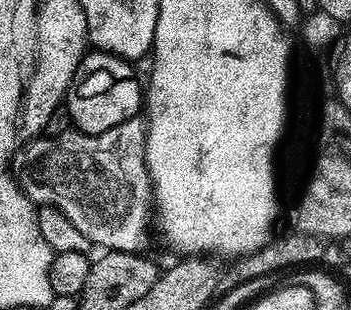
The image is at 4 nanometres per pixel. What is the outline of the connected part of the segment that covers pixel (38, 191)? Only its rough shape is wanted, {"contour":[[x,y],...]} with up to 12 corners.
{"contour":[[144,118],[20,152],[19,182],[90,244],[140,252]]}

